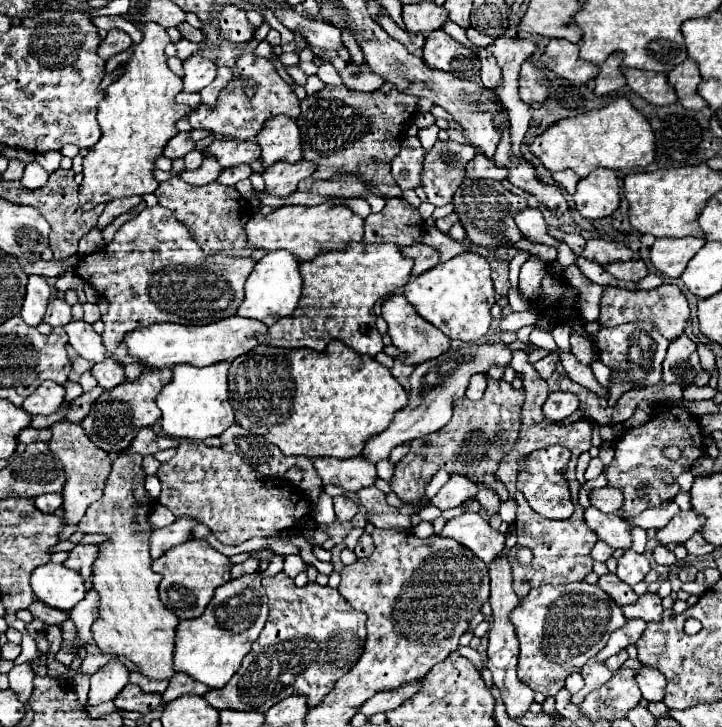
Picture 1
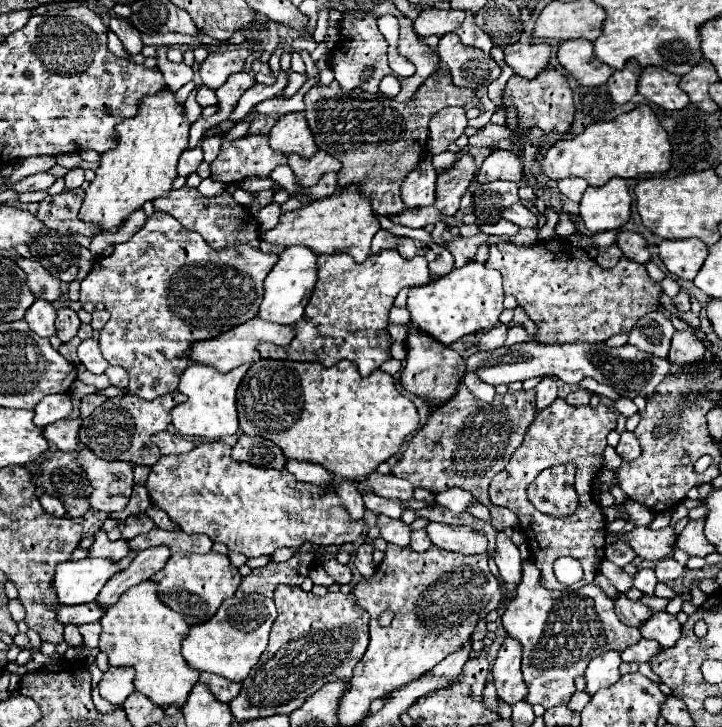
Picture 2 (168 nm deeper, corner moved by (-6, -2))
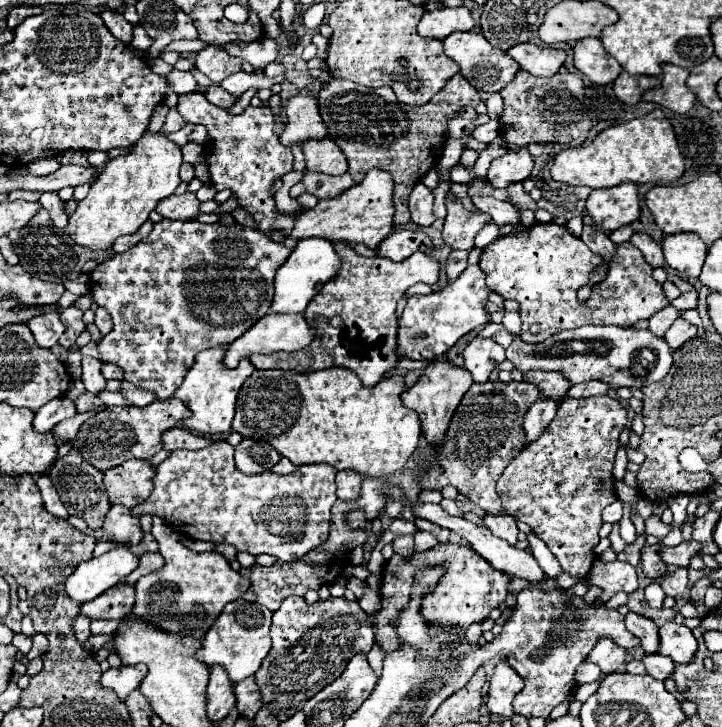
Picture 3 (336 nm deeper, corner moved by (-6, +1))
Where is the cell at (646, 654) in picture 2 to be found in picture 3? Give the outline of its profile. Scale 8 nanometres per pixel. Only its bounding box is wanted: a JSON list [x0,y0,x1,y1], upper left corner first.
[642,654,676,682]

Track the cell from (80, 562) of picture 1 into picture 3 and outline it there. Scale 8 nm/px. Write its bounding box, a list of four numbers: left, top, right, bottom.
[102,506,144,546]

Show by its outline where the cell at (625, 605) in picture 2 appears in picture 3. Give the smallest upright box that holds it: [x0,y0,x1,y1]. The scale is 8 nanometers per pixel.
[626,612,660,654]

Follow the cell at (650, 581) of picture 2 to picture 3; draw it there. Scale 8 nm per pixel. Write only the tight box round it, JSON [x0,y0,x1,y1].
[644,582,666,610]

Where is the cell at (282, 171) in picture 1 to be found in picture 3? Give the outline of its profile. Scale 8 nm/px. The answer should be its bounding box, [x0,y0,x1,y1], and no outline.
[302,138,348,174]

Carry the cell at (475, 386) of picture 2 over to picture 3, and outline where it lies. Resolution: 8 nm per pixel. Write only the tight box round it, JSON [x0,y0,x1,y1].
[464,338,504,382]

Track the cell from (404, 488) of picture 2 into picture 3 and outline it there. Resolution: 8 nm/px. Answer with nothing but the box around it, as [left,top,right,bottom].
[412,502,546,586]

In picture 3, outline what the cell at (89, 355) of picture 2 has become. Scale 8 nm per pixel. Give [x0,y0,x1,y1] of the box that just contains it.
[82,356,106,394]

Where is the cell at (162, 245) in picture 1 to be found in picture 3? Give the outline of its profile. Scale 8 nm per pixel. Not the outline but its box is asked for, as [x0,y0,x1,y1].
[90,220,292,400]

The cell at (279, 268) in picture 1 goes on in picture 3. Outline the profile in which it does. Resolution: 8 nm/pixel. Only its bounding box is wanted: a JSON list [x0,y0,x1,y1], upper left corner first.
[272,238,342,314]

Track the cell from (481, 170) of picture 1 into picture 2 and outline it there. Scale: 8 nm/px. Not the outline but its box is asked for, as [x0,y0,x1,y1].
[476,149,522,183]

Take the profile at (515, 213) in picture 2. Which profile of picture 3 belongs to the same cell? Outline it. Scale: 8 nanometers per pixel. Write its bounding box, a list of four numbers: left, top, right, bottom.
[472,196,520,226]

